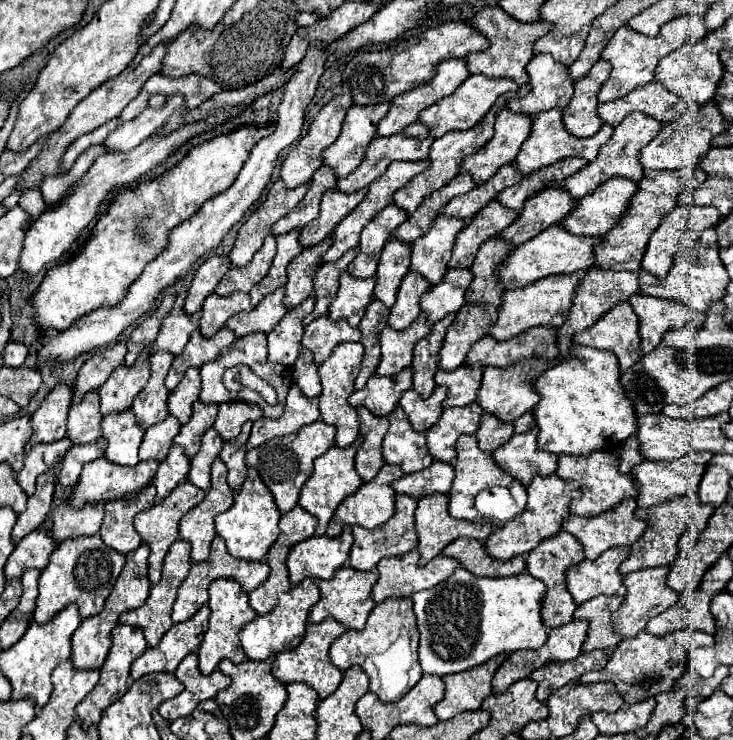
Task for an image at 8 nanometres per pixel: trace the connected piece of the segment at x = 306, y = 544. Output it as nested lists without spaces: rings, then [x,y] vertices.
[[[343,526],[343,532],[337,538],[313,536],[295,544],[287,560],[291,584],[297,586],[305,578],[333,578],[335,570],[347,562],[351,546],[351,526]]]

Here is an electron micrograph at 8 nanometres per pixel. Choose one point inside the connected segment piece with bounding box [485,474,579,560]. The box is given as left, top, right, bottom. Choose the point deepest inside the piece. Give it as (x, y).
(548, 499)

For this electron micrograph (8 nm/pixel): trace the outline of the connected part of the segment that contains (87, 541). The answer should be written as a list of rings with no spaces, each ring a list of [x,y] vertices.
[[[99,534],[77,536],[75,540],[63,540],[63,544],[57,544],[49,564],[41,572],[35,622],[43,624],[51,620],[59,610],[63,610],[67,604],[73,602],[79,604],[81,618],[99,614],[103,610],[109,592],[115,586],[115,580],[119,578],[123,564],[125,564],[125,556],[115,552],[113,548],[107,548],[107,544],[103,544]]]

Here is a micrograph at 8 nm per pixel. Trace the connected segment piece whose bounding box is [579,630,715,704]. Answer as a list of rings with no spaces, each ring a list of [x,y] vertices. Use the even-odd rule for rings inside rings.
[[[679,630],[671,632],[663,638],[651,636],[649,632],[639,632],[633,638],[625,638],[613,652],[611,660],[603,670],[597,672],[587,672],[581,676],[581,684],[591,684],[591,682],[613,682],[617,690],[621,692],[623,700],[627,704],[641,702],[645,698],[653,698],[661,692],[667,692],[673,688],[675,680],[685,672],[685,666],[689,662],[689,654],[699,648],[699,646],[711,646],[715,644],[715,638],[705,632],[697,630]]]

